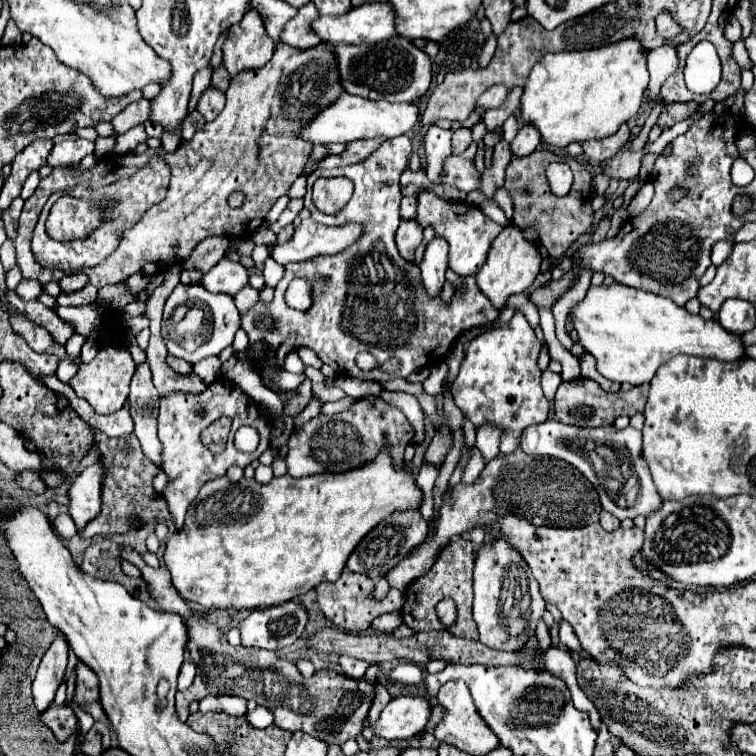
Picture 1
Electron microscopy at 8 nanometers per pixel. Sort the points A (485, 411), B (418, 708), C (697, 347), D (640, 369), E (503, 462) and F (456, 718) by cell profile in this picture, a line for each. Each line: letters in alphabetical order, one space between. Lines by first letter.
A
B
C D
E
F

